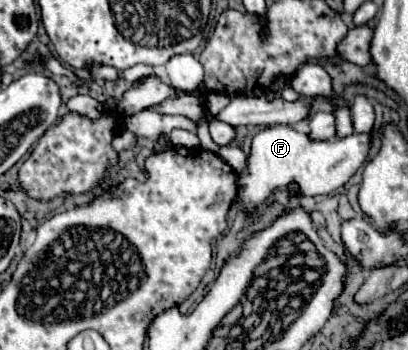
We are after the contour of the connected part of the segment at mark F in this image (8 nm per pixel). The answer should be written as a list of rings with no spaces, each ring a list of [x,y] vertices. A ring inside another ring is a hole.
[[[289,125],[265,127],[253,137],[247,167],[237,175],[237,203],[241,203],[247,213],[253,213],[273,201],[277,187],[289,187],[293,183],[299,185],[299,197],[329,195],[351,179],[351,175],[365,163],[371,147],[371,133],[353,133],[337,141],[317,141]]]

